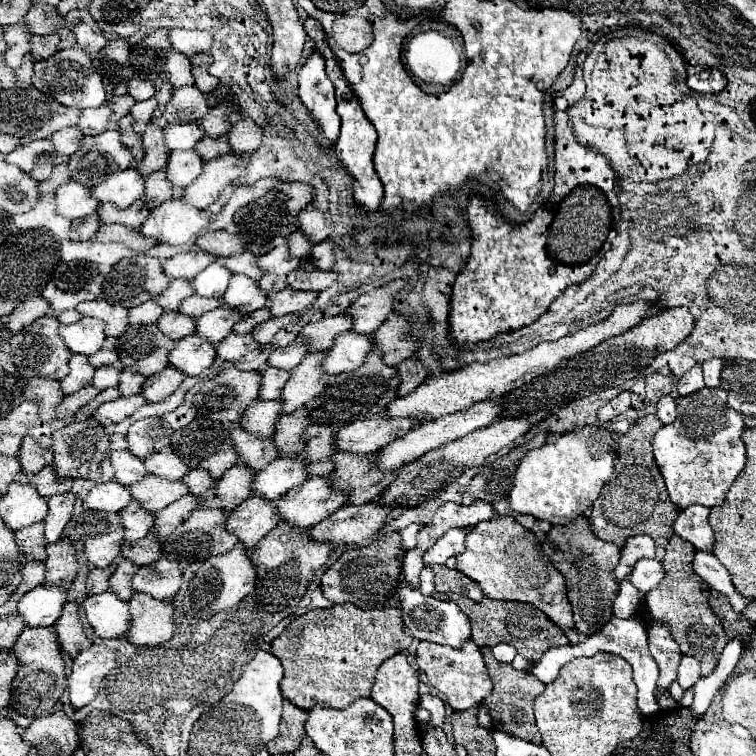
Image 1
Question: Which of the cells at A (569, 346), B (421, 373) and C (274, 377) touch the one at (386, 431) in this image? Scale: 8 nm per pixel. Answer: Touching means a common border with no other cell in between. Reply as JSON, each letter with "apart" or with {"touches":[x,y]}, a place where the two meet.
{"A":{"touches":[402,417]},"B":"apart","C":"apart"}

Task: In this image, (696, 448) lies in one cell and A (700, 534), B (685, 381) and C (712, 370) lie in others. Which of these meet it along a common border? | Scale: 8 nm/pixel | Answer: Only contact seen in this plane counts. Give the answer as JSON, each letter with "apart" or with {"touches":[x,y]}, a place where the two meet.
{"A":{"touches":[696,503]},"B":{"touches":[694,392]},"C":{"touches":[711,387]}}

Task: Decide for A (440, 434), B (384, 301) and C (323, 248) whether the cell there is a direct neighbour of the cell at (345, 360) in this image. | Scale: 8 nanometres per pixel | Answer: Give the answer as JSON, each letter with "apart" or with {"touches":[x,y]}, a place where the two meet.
{"A":"apart","B":{"touches":[362,333]},"C":"apart"}

